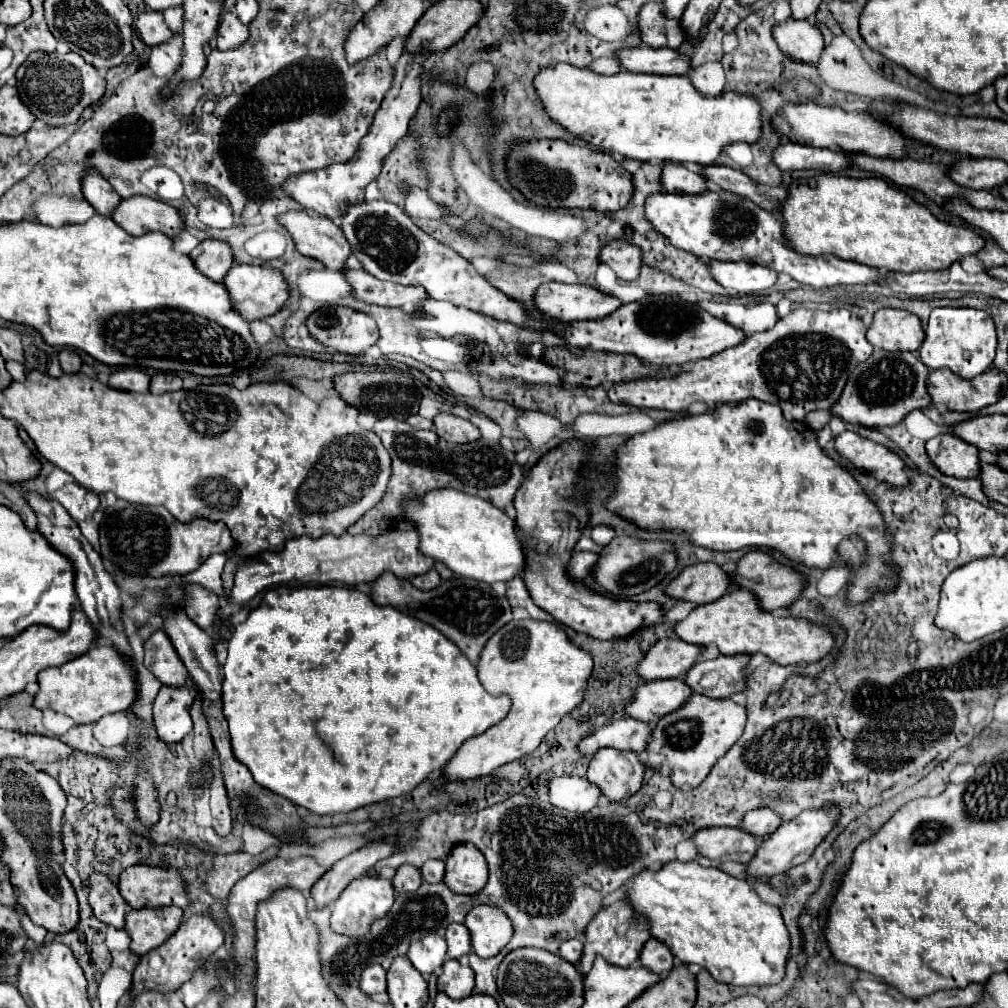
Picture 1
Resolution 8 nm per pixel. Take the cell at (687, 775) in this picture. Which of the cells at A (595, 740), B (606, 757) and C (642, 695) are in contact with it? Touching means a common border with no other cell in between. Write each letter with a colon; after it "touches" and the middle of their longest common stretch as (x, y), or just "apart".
A: touches (648, 742)
B: touches (643, 763)
C: touches (674, 710)

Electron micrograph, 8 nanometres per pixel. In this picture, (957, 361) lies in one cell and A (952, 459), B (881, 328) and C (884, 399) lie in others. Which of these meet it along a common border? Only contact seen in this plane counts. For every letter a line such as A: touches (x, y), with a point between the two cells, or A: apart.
A: apart
B: touches (923, 339)
C: touches (922, 361)

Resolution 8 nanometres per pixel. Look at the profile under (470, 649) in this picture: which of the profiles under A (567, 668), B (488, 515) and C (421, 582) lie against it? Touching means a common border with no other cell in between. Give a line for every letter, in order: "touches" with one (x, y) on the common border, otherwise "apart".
A: touches (490, 638)
B: touches (473, 578)
C: touches (423, 589)

